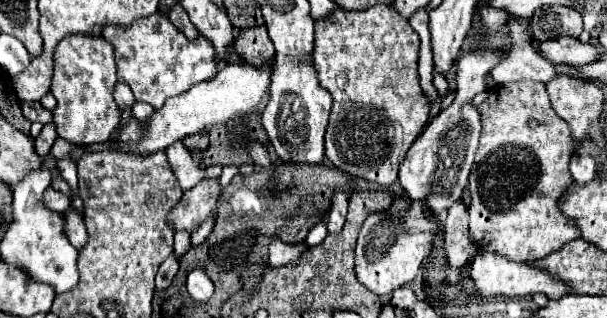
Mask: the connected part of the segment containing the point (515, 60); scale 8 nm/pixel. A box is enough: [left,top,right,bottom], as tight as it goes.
[490,20,556,84]

